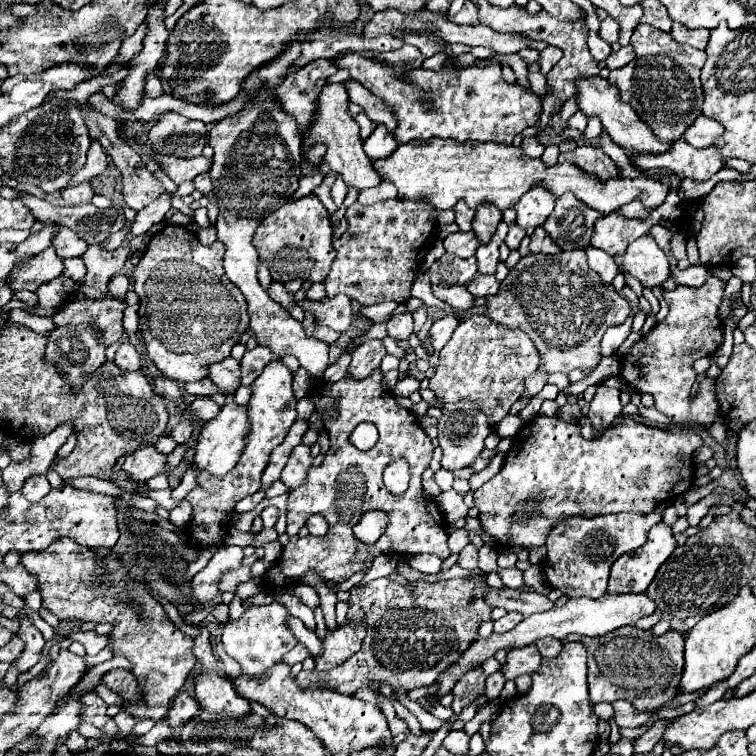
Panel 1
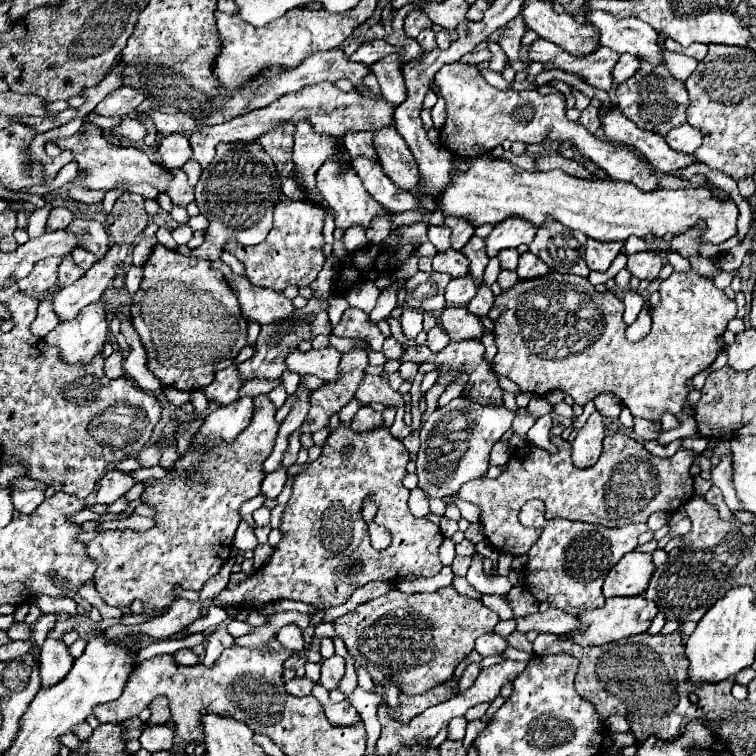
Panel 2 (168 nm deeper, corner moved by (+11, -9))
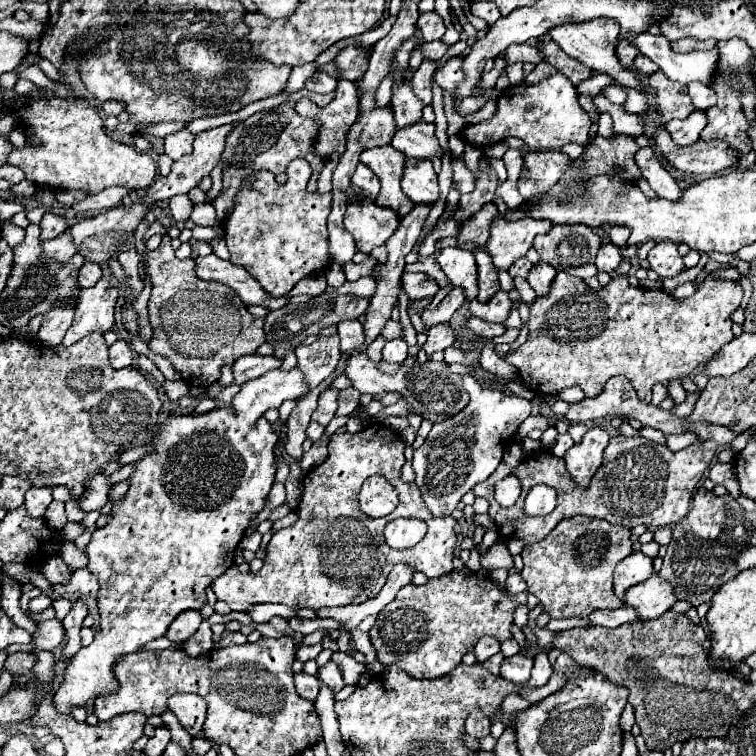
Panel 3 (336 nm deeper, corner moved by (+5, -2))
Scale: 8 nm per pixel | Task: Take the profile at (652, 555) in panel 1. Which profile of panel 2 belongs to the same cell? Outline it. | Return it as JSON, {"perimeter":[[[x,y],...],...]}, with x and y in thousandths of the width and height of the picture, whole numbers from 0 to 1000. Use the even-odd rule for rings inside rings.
{"perimeter":[[[829,730],[824,741],[819,741],[798,770],[798,788],[845,788],[853,783],[861,759],[866,754],[864,738],[856,730]]]}

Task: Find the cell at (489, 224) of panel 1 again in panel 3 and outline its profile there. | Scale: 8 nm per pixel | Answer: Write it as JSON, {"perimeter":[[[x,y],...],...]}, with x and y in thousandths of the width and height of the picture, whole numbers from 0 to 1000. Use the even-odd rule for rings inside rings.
{"perimeter":[[[631,329],[628,343],[631,343],[631,353],[634,353],[634,390],[631,390],[631,396],[636,401],[644,401],[663,382],[660,364],[657,364],[657,356],[649,351],[649,343],[644,340],[642,329]]]}

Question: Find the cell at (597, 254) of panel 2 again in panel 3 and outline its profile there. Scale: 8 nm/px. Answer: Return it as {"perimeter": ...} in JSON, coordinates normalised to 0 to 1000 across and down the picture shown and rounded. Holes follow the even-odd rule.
{"perimeter":[[[800,321],[792,335],[790,335],[790,343],[787,343],[787,351],[792,358],[800,358],[800,361],[808,361],[816,356],[816,351],[821,348],[821,337],[819,337],[819,327],[811,324],[811,321]]]}

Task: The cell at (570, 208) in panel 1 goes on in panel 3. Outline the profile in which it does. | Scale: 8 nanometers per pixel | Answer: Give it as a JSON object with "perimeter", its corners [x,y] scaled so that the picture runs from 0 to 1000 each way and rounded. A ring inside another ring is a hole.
{"perimeter":[[[731,298],[729,308],[718,313],[708,313],[705,327],[713,335],[716,345],[729,351],[734,358],[747,358],[766,369],[790,366],[792,361],[787,353],[787,340],[795,327],[795,313],[790,311],[790,306],[784,306],[776,298]]]}

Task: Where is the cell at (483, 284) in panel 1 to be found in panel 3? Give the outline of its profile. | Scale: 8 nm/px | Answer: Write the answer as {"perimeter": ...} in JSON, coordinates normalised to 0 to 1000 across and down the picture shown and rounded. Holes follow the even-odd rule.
{"perimeter":[[[660,385],[644,403],[636,403],[631,396],[626,396],[620,401],[623,417],[649,425],[649,427],[668,427],[676,414],[676,406],[679,406],[679,398],[673,396],[673,390],[668,385]]]}

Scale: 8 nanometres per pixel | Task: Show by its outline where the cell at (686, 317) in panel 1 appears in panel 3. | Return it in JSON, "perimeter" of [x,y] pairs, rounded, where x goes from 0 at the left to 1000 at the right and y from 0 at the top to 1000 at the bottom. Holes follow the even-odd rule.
{"perimeter":[[[742,358],[742,361],[737,361],[737,366],[734,366],[734,372],[731,372],[729,388],[726,388],[724,393],[718,393],[718,398],[710,396],[710,398],[702,403],[702,422],[700,422],[700,446],[697,446],[697,451],[694,451],[687,462],[681,462],[679,467],[671,467],[668,478],[676,480],[679,485],[684,485],[684,493],[687,493],[687,499],[689,499],[689,504],[692,504],[692,509],[694,509],[697,515],[702,515],[702,517],[708,517],[708,520],[716,520],[716,522],[734,522],[734,520],[739,520],[742,515],[750,515],[750,512],[761,512],[761,509],[763,509],[763,512],[771,515],[771,520],[774,520],[776,525],[790,525],[790,522],[798,517],[800,507],[803,507],[808,499],[813,499],[813,496],[827,496],[827,499],[832,499],[832,504],[837,507],[837,512],[840,512],[840,517],[843,517],[843,522],[845,522],[845,528],[848,528],[851,533],[861,533],[861,512],[864,512],[866,507],[877,507],[877,509],[880,509],[880,507],[888,507],[893,499],[898,499],[898,501],[909,499],[911,493],[922,491],[922,488],[930,485],[935,478],[940,478],[940,475],[946,472],[946,467],[948,467],[956,456],[970,448],[970,440],[967,440],[967,430],[970,430],[970,427],[967,427],[964,417],[978,406],[980,393],[983,393],[983,382],[980,382],[980,377],[978,377],[975,372],[948,372],[948,369],[943,369],[943,364],[935,364],[935,369],[930,372],[927,380],[922,380],[922,388],[919,388],[917,393],[903,396],[903,398],[896,398],[896,396],[890,396],[888,390],[882,390],[882,388],[877,388],[877,385],[872,385],[872,382],[861,382],[861,385],[856,382],[856,388],[853,388],[851,382],[837,382],[837,380],[832,380],[829,366],[811,369],[803,380],[787,385],[787,382],[776,380],[766,366],[758,366],[758,364],[750,364],[750,361]]]}

